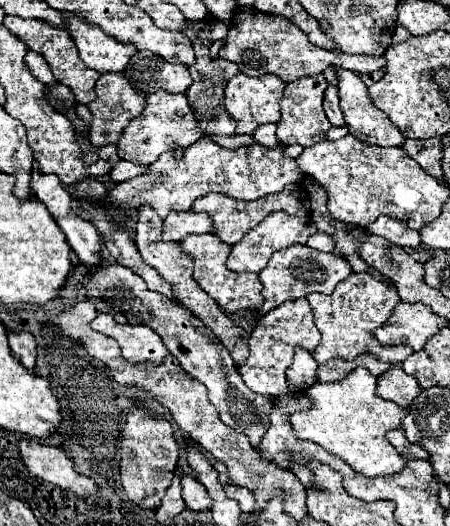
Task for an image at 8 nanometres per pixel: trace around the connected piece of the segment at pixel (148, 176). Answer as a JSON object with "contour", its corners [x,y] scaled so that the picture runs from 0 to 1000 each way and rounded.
{"contour":[[[451,259],[433,274],[416,278],[402,300],[389,300],[389,289],[376,285],[353,297],[353,304],[340,308],[322,331],[256,350],[238,365],[238,388],[260,411],[273,414],[300,414],[318,392],[336,392],[367,418],[376,403],[424,399],[424,388],[464,365],[487,365],[522,380],[571,380],[593,369],[624,365],[638,350],[656,350],[673,338],[660,308],[638,300],[629,285],[633,274],[598,281],[576,270],[504,285]]]}

